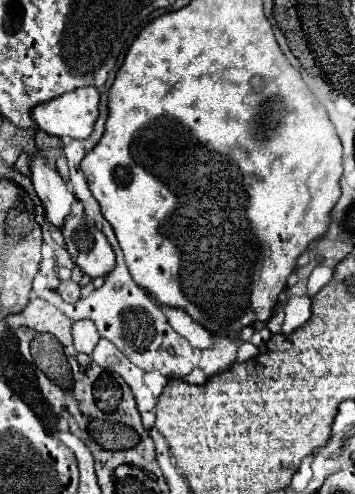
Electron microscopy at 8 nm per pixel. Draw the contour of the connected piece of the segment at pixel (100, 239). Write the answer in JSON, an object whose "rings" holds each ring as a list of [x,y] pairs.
{"rings":[[[69,215],[61,233],[71,259],[89,277],[105,277],[115,267],[115,253],[103,231],[95,225],[87,225],[85,219]]]}

